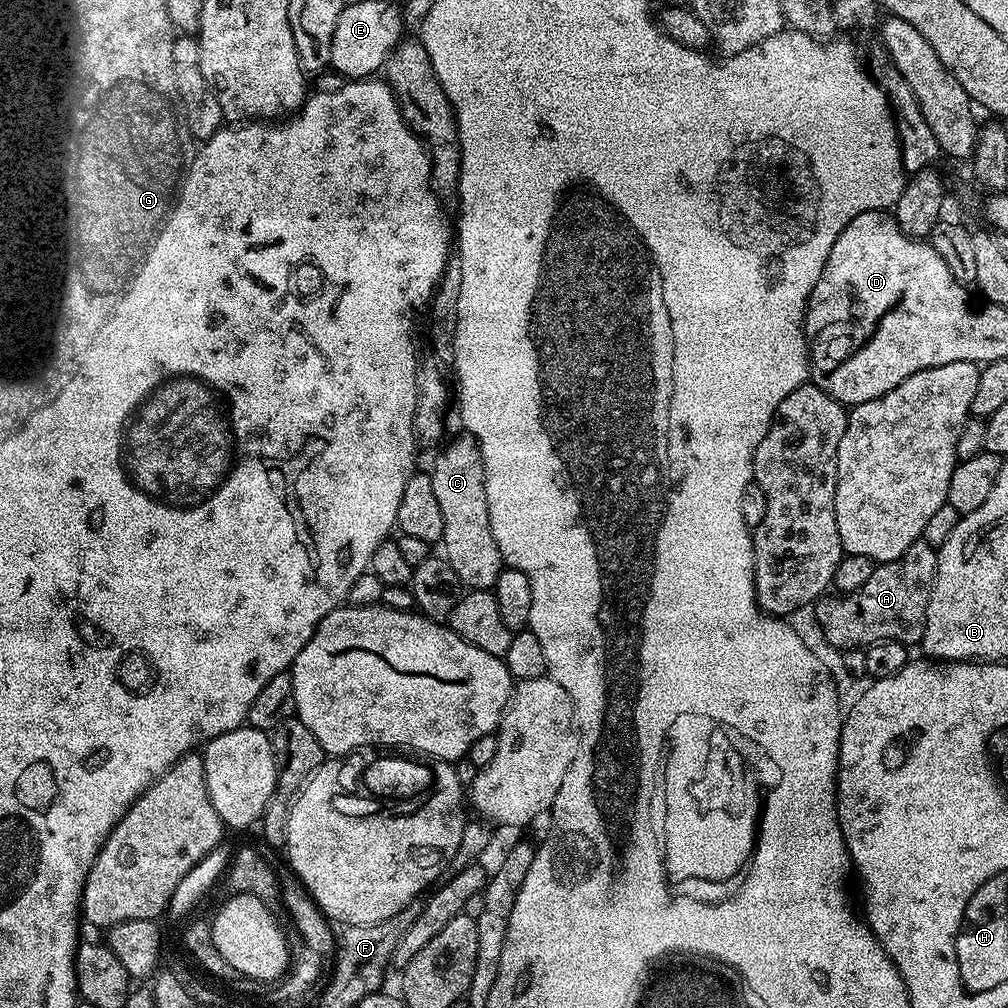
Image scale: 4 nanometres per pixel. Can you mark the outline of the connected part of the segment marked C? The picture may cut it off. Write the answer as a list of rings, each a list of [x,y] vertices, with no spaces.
[[[464,430],[461,433],[461,436],[454,437],[452,441],[449,439],[439,449],[441,452],[437,454],[432,468],[430,467],[430,475],[434,482],[434,495],[438,497],[438,506],[442,510],[442,534],[444,535],[442,555],[445,560],[450,562],[450,566],[454,566],[454,574],[458,574],[461,585],[465,589],[491,590],[498,582],[498,574],[506,565],[498,550],[498,542],[494,542],[494,534],[490,530],[490,510],[486,506],[482,450],[471,432]]]

